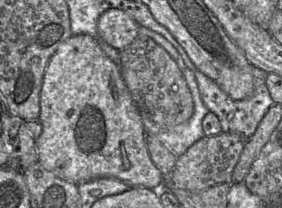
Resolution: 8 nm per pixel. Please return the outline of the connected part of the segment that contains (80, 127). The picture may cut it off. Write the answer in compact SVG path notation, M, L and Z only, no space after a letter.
M86 34L71 35L58 46L44 72L39 104L38 121L42 125L42 132L35 139L35 146L37 162L46 170L76 185L111 177L123 181L129 187L164 189L164 176L151 160L139 109L121 70L106 56L93 37Z

